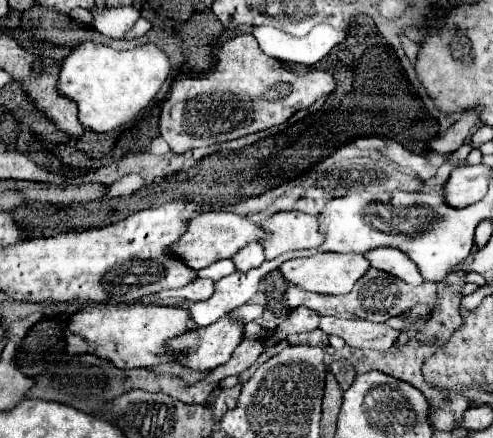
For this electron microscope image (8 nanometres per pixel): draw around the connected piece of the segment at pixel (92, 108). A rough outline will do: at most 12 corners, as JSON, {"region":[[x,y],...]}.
{"region":[[79,43],[57,91],[97,133],[125,129],[169,75],[155,45]]}

